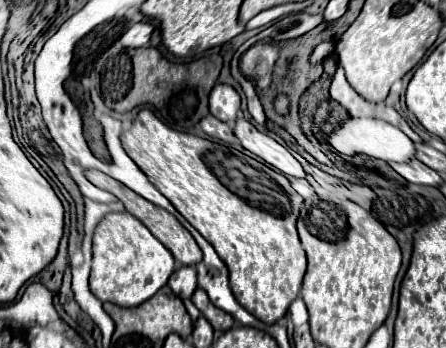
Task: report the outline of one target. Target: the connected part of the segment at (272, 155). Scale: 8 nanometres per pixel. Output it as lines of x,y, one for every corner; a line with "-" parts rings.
239,118
235,122
235,130
233,132
235,132
235,136
239,138
239,142
241,142
241,146
245,150
249,150
251,154
259,156
269,166
277,168
285,176
305,178
305,172
303,172
301,164
291,156
291,152
285,146
281,146
277,140
273,140
271,136
259,132
249,120

